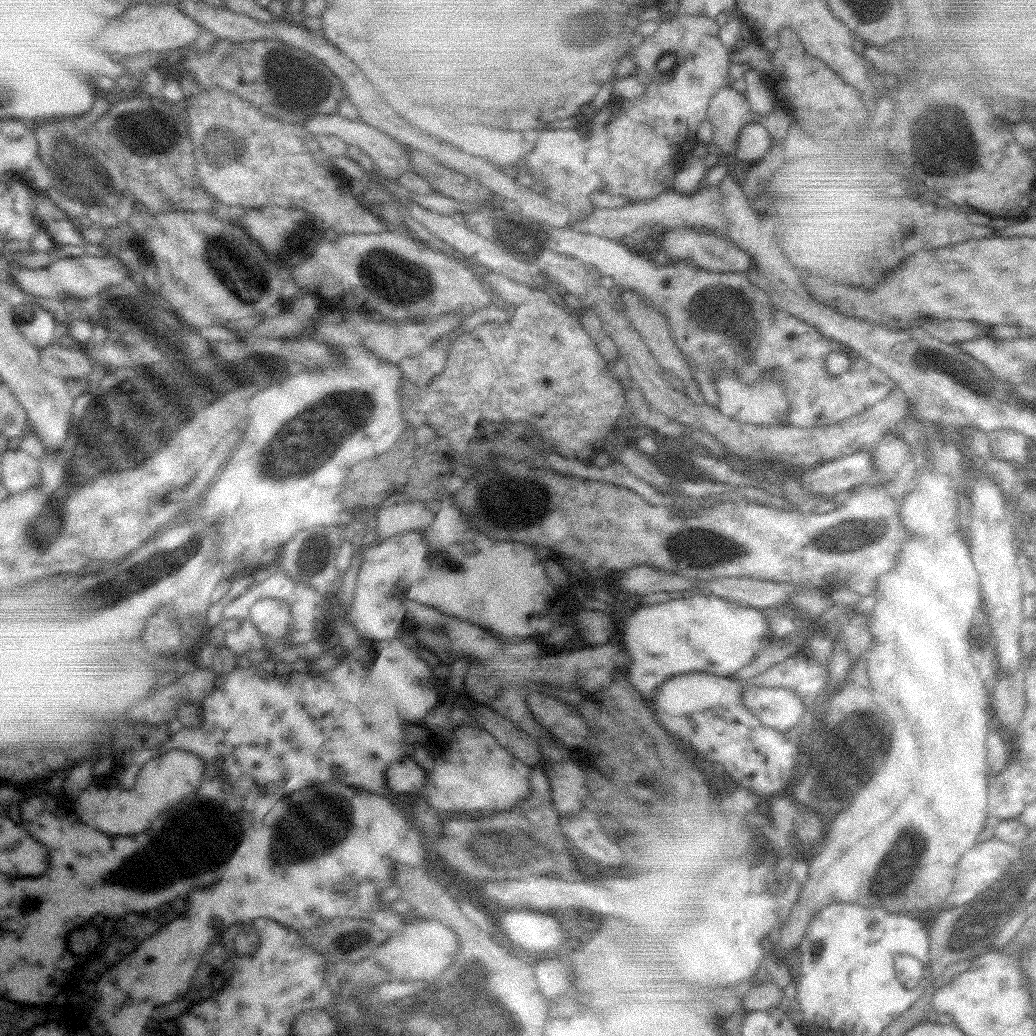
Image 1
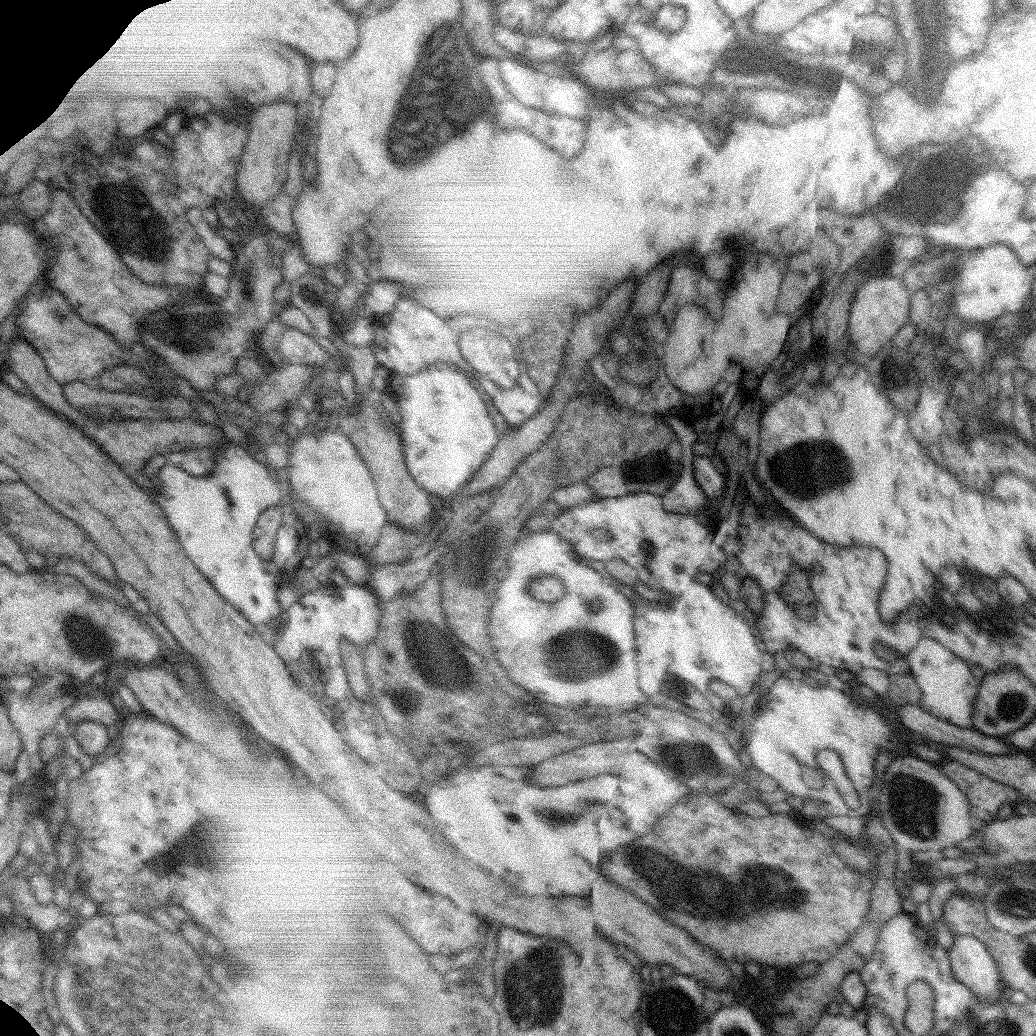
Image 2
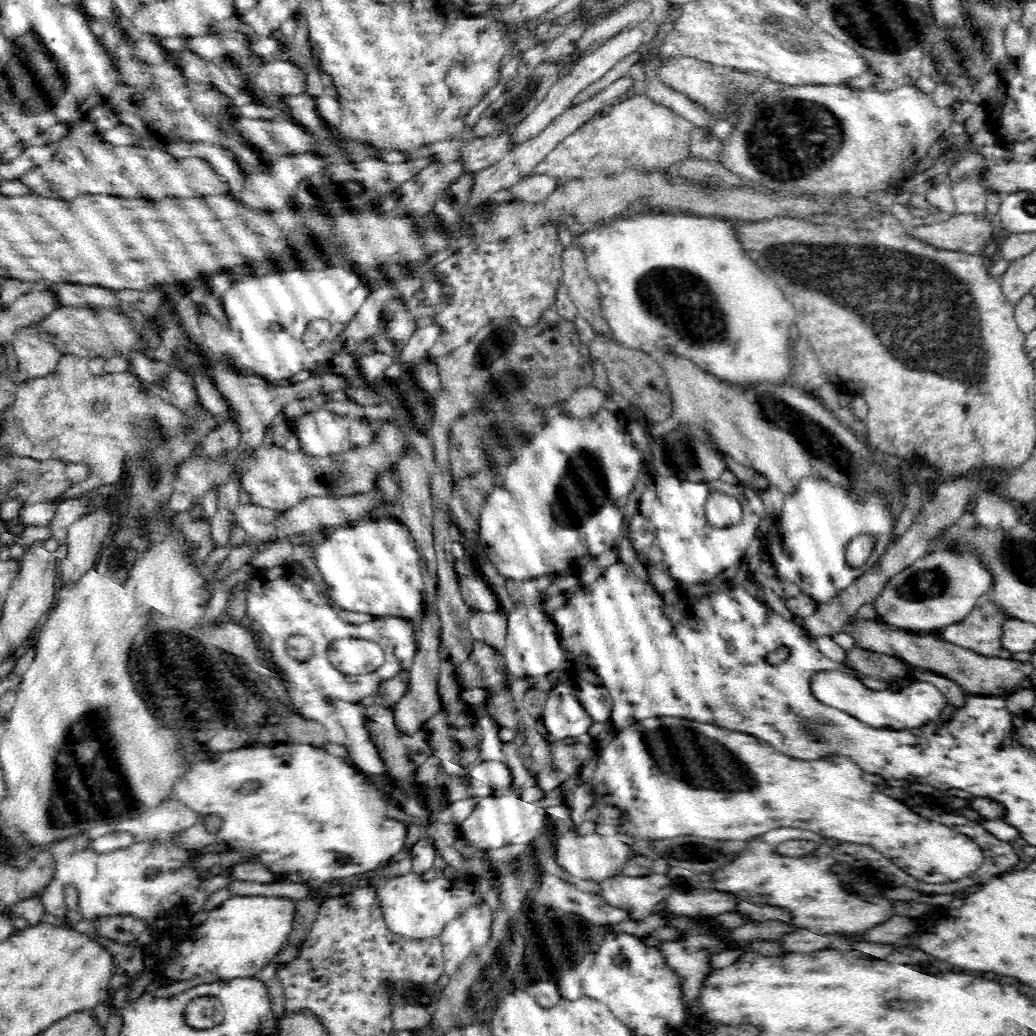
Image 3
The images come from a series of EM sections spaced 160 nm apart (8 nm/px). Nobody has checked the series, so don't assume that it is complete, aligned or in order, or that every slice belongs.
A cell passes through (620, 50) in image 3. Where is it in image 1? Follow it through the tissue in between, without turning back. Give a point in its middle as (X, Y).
(723, 320)

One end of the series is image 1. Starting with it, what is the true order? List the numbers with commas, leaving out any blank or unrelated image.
1, 3, 2

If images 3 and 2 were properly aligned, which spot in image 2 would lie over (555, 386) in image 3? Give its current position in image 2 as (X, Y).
(492, 689)

